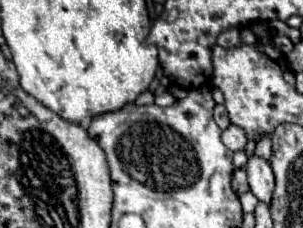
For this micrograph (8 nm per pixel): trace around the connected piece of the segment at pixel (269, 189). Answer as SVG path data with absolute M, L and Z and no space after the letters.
M252 156L246 164L246 172L248 172L248 184L250 184L252 194L260 202L270 206L272 192L274 192L274 174L272 174L270 164L258 156Z

